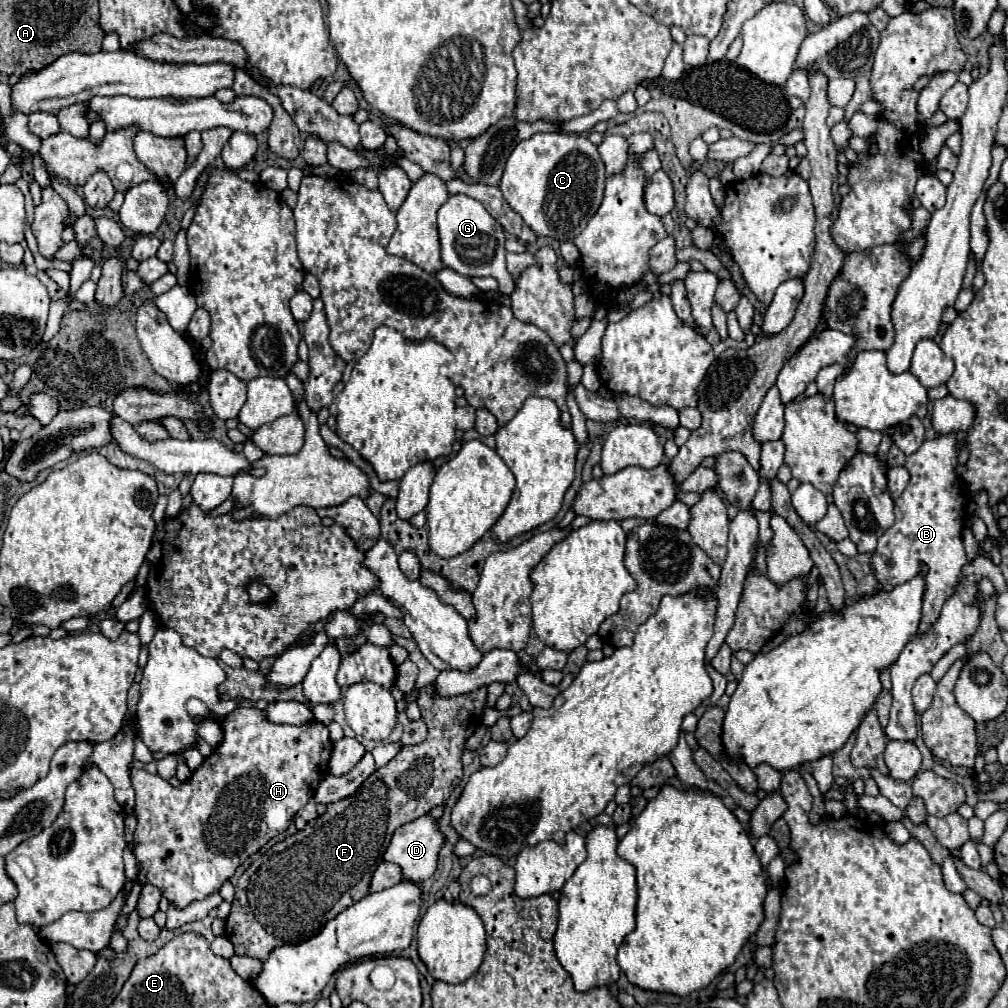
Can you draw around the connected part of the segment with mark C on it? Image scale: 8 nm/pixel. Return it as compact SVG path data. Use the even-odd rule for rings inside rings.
M538 133L520 141L506 161L500 189L506 203L536 231L538 237L572 241L584 231L602 203L606 169L598 147L576 133Z

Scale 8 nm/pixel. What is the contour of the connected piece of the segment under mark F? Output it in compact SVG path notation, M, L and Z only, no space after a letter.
M430 685L420 689L418 707L422 711L422 719L428 725L426 741L418 745L404 745L400 753L392 761L388 761L384 767L378 767L354 795L328 803L326 811L318 815L314 821L308 821L302 831L296 831L284 841L272 845L262 855L262 859L258 859L258 867L254 869L254 873L252 873L252 867L242 873L242 877L236 883L232 913L226 919L226 937L234 943L236 955L256 957L266 961L276 947L286 943L294 943L294 945L304 943L310 937L318 935L330 919L334 919L340 911L344 911L346 907L350 907L352 903L356 903L368 893L370 879L376 867L384 861L382 857L390 845L394 831L400 829L404 823L410 823L430 813L434 807L444 805L446 799L452 795L452 791L460 785L462 781L460 757L464 751L464 743L482 723L484 705L486 705L486 687L466 695L448 697L448 699L436 697Z

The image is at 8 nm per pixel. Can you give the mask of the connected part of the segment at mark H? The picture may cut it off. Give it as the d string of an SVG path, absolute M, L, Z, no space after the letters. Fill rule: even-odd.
M236 709L224 719L224 739L214 753L194 771L194 775L172 787L160 775L132 769L132 785L138 795L136 859L140 861L140 883L160 885L164 897L176 907L186 907L196 899L206 899L230 879L238 865L262 849L272 837L288 829L294 815L310 801L316 785L328 775L332 741L328 727L320 721L304 725L274 725L260 709Z

